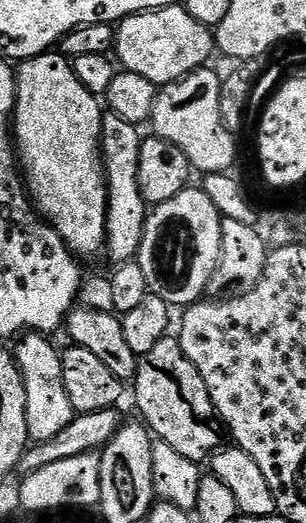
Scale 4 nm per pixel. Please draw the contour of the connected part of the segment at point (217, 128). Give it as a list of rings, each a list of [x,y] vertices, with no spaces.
[[[209,70],[193,71],[178,83],[164,84],[157,92],[151,128],[156,138],[169,141],[187,155],[194,172],[219,175],[228,172],[236,161],[237,143],[234,132],[223,125],[223,113],[219,113],[222,76]]]

